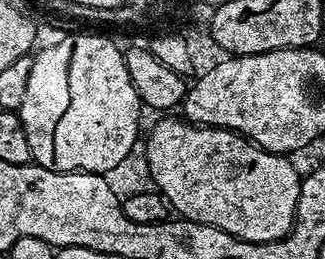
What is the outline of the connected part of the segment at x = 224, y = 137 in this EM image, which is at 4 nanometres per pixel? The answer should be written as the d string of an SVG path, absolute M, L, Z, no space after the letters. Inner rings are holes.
M163 117L159 124L156 125L155 128L152 129L151 132L147 135L147 171L151 174L151 179L153 182L154 190L158 191L160 195L163 196L164 199L167 200L170 210L174 212L176 216L182 217L184 219L192 219L193 221L197 221L198 223L204 223L205 225L213 225L217 229L221 229L225 233L229 233L233 237L237 237L241 241L249 241L250 243L268 243L269 241L277 241L278 239L284 239L286 235L291 231L291 226L295 224L295 210L297 209L297 201L299 200L299 185L301 182L301 171L298 171L297 168L294 167L293 164L290 163L290 158L275 155L272 151L266 151L263 147L258 147L256 143L251 142L251 140L246 139L244 135L238 135L236 131L226 131L225 129L221 129L220 127L201 127L193 123L187 122L186 119L182 117L176 117L176 119L171 119L175 117Z

